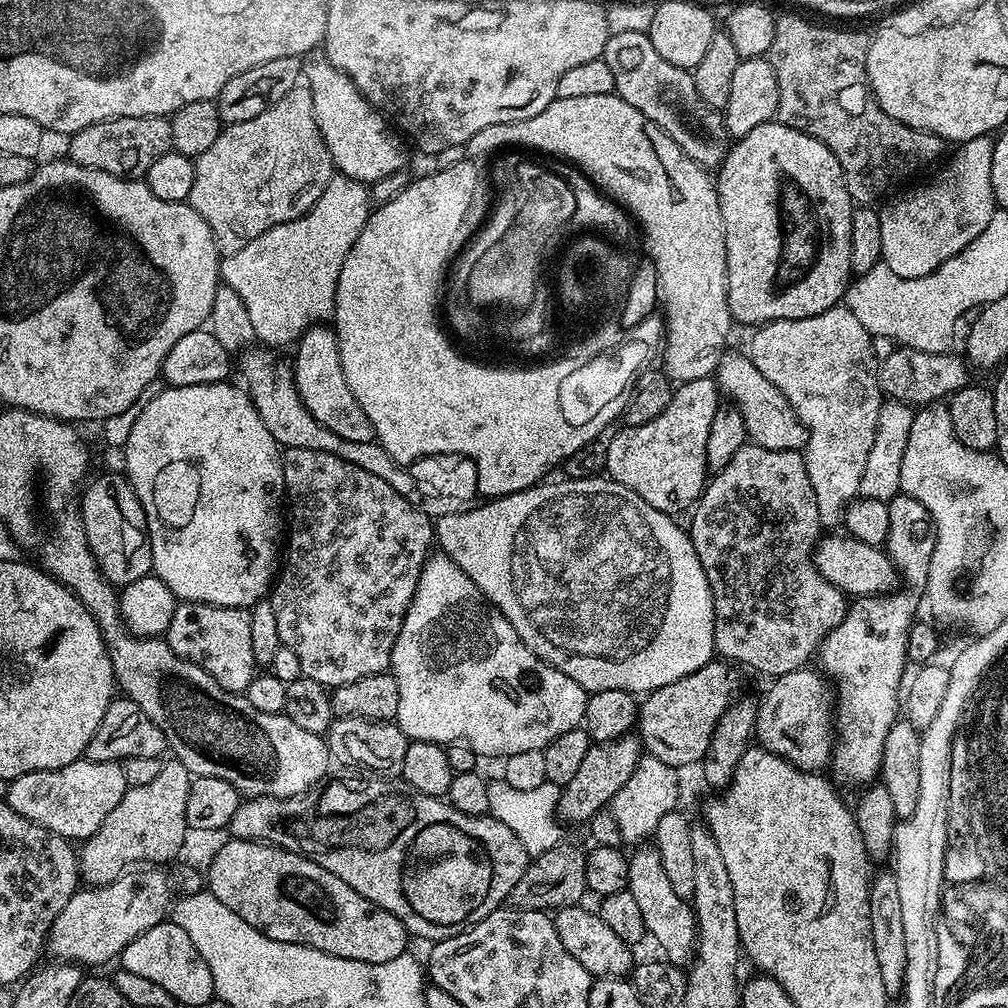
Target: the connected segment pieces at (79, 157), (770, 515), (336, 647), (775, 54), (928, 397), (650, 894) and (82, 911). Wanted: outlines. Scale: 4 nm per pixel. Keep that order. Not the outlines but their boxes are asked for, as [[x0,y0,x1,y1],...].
[[67,116,172,180],[687,443,849,678],[270,448,434,690],[766,14,946,206],[878,346,970,406],[626,846,696,966],[46,866,174,966]]

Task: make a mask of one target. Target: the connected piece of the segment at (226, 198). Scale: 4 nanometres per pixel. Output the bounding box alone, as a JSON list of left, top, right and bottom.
[187,82,334,256]

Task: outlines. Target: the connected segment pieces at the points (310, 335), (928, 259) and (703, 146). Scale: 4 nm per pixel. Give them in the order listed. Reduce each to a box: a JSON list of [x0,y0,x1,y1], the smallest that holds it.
[[291,326,374,443],[879,135,997,278],[602,32,730,166]]

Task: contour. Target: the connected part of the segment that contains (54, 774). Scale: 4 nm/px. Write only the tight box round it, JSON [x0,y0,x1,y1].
[6,758,129,842]

